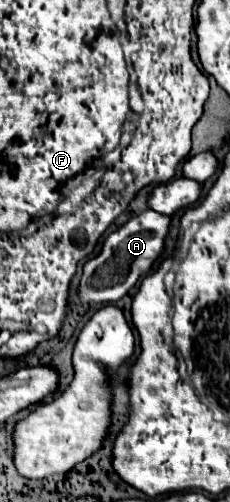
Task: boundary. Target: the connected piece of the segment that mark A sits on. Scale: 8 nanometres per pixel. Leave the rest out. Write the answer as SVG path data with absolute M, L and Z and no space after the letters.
M146 210L134 216L132 220L128 220L120 230L112 232L104 240L100 254L84 264L78 286L78 300L84 306L118 302L144 274L148 274L154 260L162 254L168 226L170 226L170 216L154 214L154 210Z

